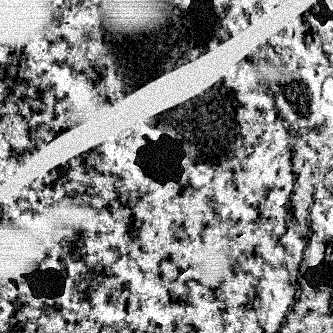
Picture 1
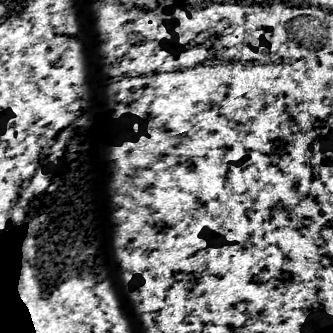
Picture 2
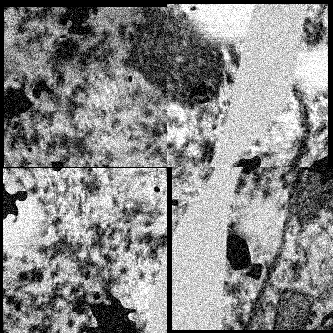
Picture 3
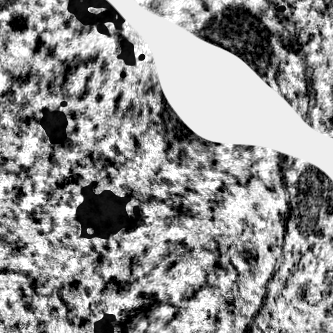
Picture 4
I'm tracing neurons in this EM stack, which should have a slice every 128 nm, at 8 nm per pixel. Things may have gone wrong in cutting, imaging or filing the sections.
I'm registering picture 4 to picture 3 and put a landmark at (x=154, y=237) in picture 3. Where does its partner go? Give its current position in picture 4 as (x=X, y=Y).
(x=217, y=251)

